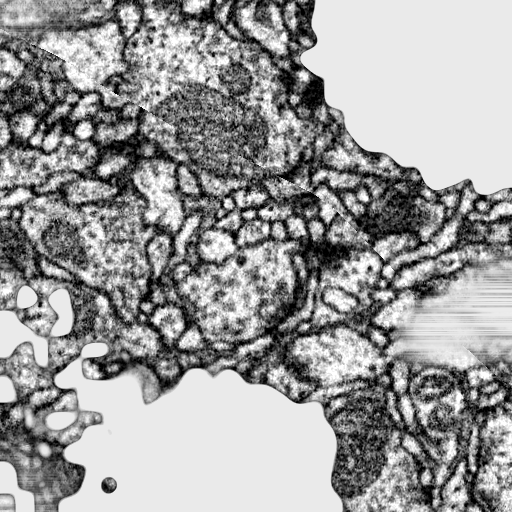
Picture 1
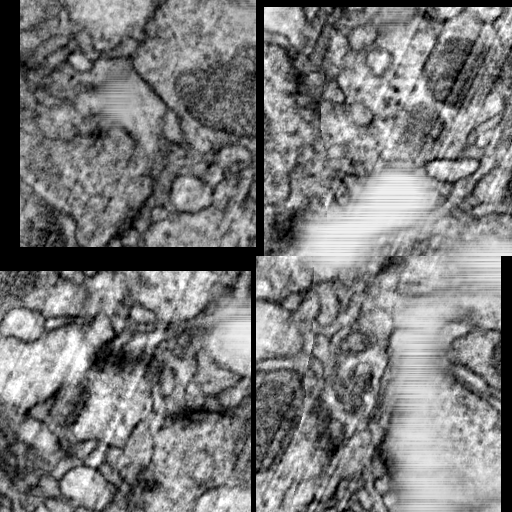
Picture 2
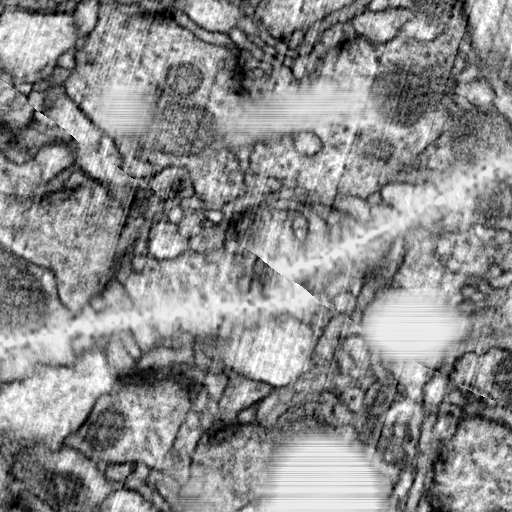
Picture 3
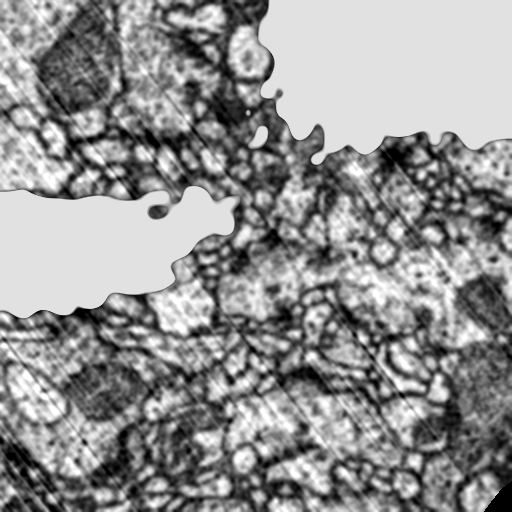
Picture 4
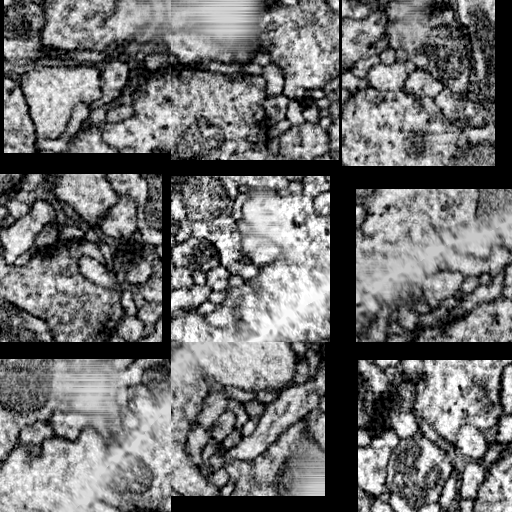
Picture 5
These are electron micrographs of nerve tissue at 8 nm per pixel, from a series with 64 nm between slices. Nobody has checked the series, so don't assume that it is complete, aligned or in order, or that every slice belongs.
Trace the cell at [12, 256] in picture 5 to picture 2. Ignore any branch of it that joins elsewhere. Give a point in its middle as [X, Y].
[89, 104]

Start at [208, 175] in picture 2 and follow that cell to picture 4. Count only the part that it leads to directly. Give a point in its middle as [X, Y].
[243, 172]

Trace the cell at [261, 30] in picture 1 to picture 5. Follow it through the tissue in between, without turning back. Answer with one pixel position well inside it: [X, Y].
[189, 47]

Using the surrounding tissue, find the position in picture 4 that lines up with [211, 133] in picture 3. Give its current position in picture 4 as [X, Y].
[334, 171]

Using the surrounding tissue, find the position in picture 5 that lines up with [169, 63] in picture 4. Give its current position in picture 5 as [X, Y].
[56, 272]

